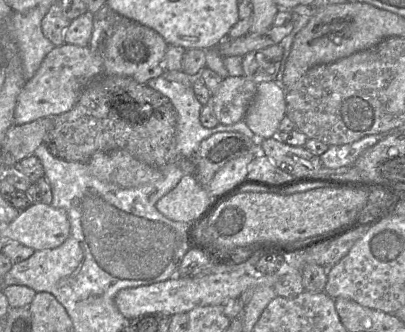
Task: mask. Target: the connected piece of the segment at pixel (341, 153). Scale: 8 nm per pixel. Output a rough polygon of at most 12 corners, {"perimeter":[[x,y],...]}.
{"perimeter":[[381,132],[350,144],[329,146],[320,156],[333,169],[353,165],[387,136]]}

